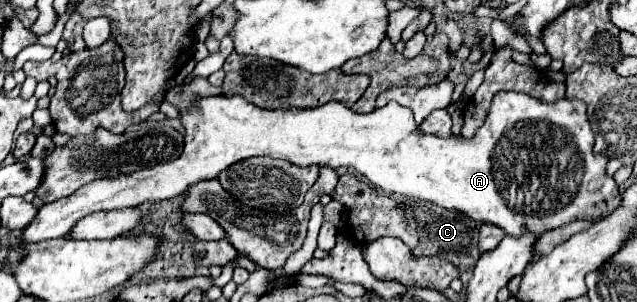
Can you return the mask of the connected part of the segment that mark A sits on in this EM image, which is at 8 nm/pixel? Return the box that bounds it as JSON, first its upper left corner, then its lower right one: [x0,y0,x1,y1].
[18,91,620,251]

